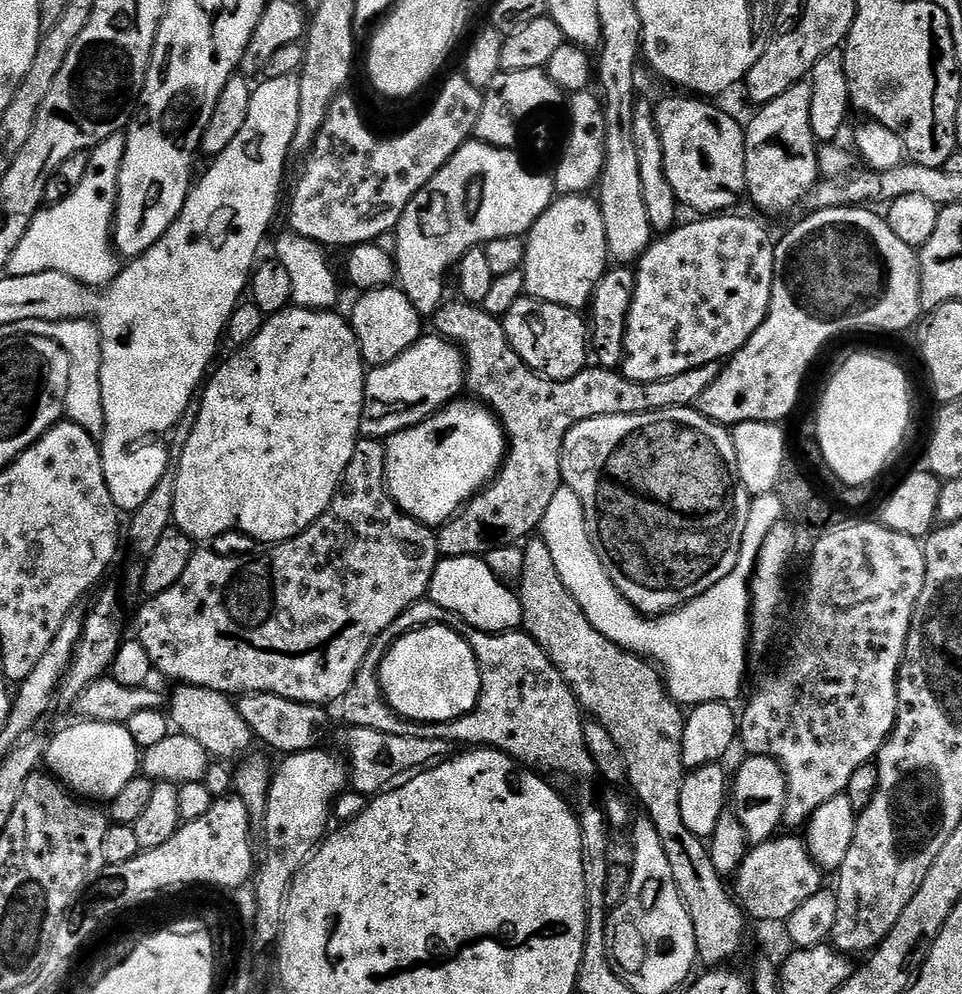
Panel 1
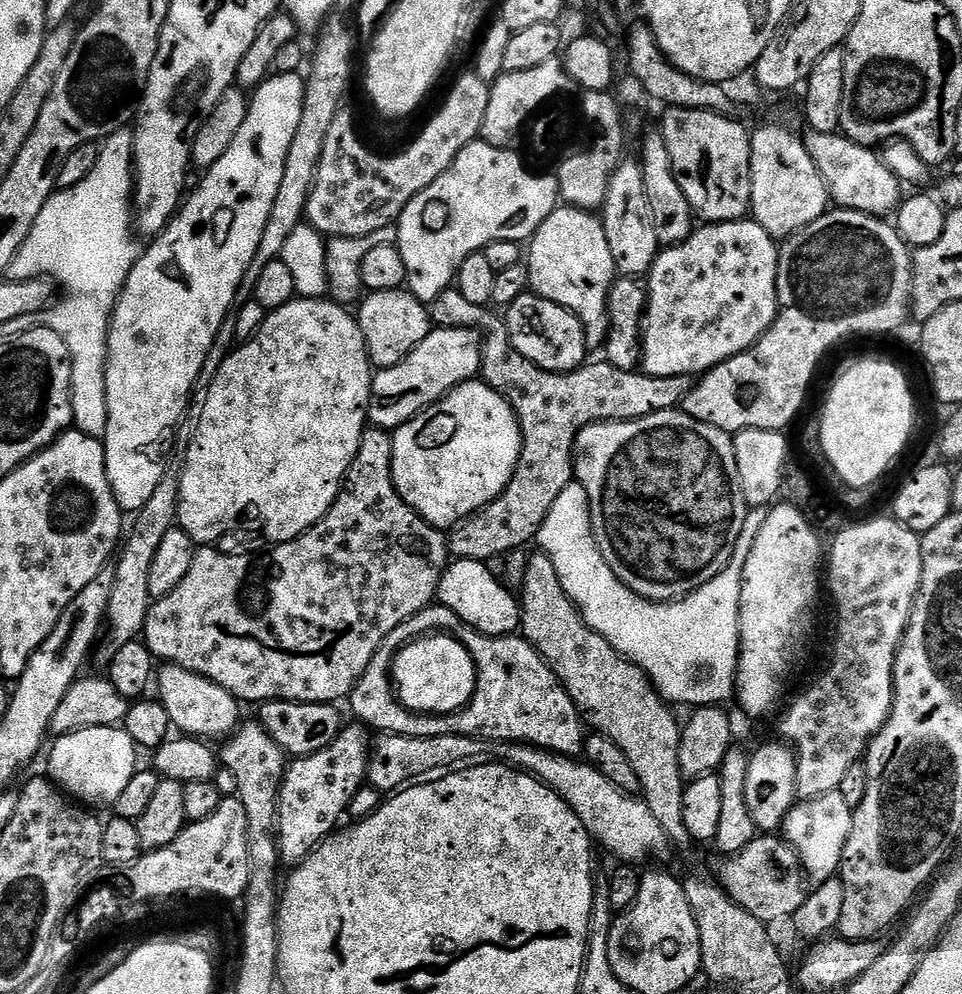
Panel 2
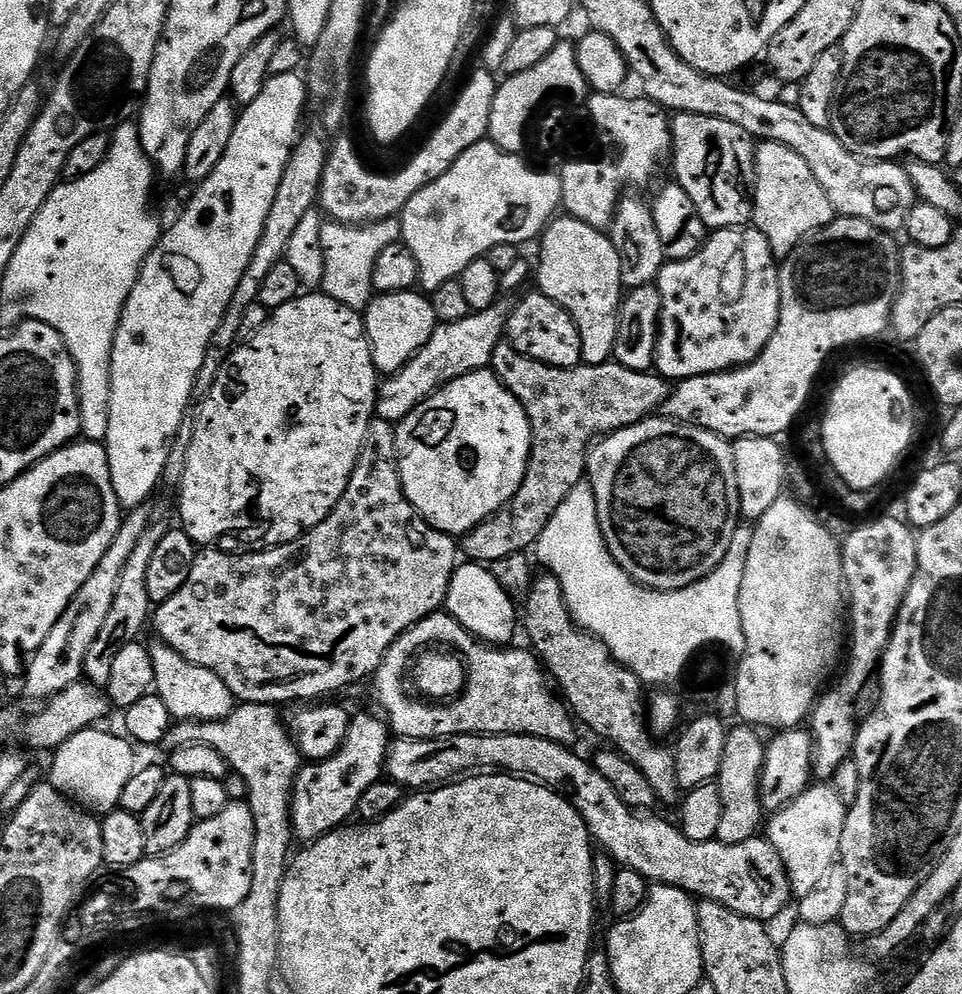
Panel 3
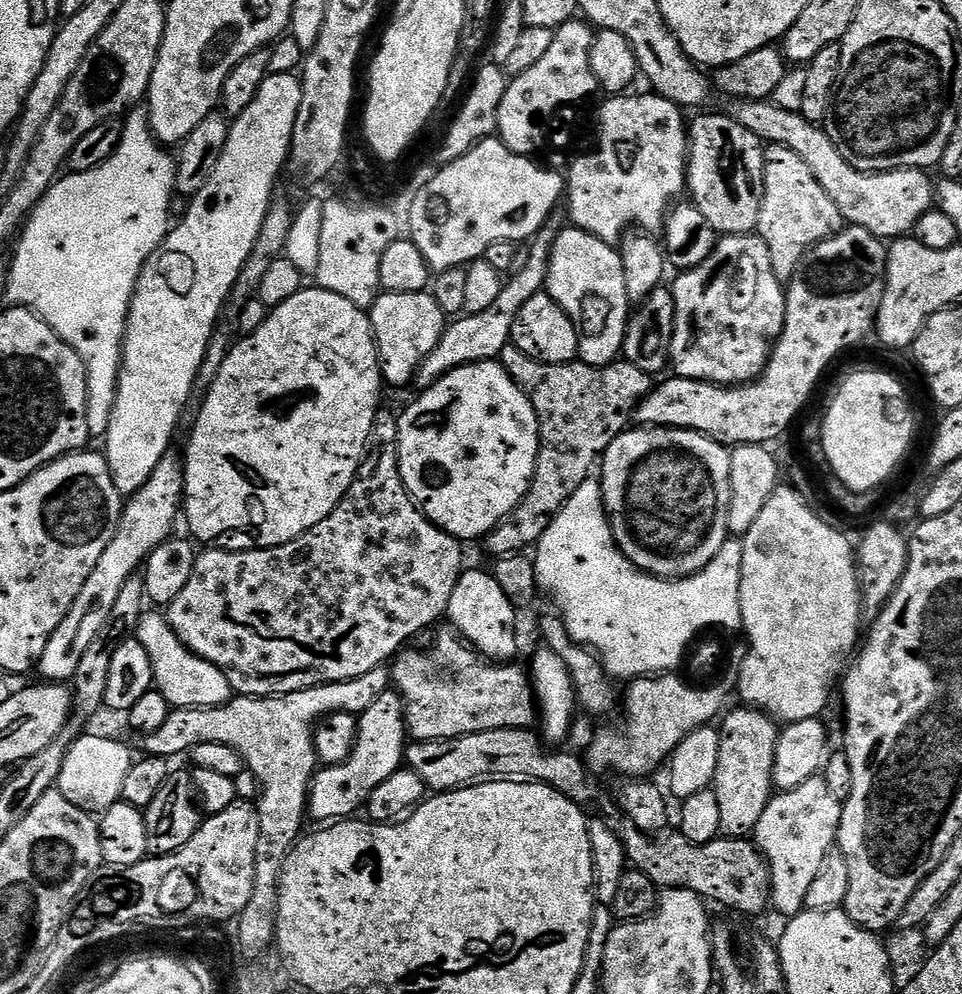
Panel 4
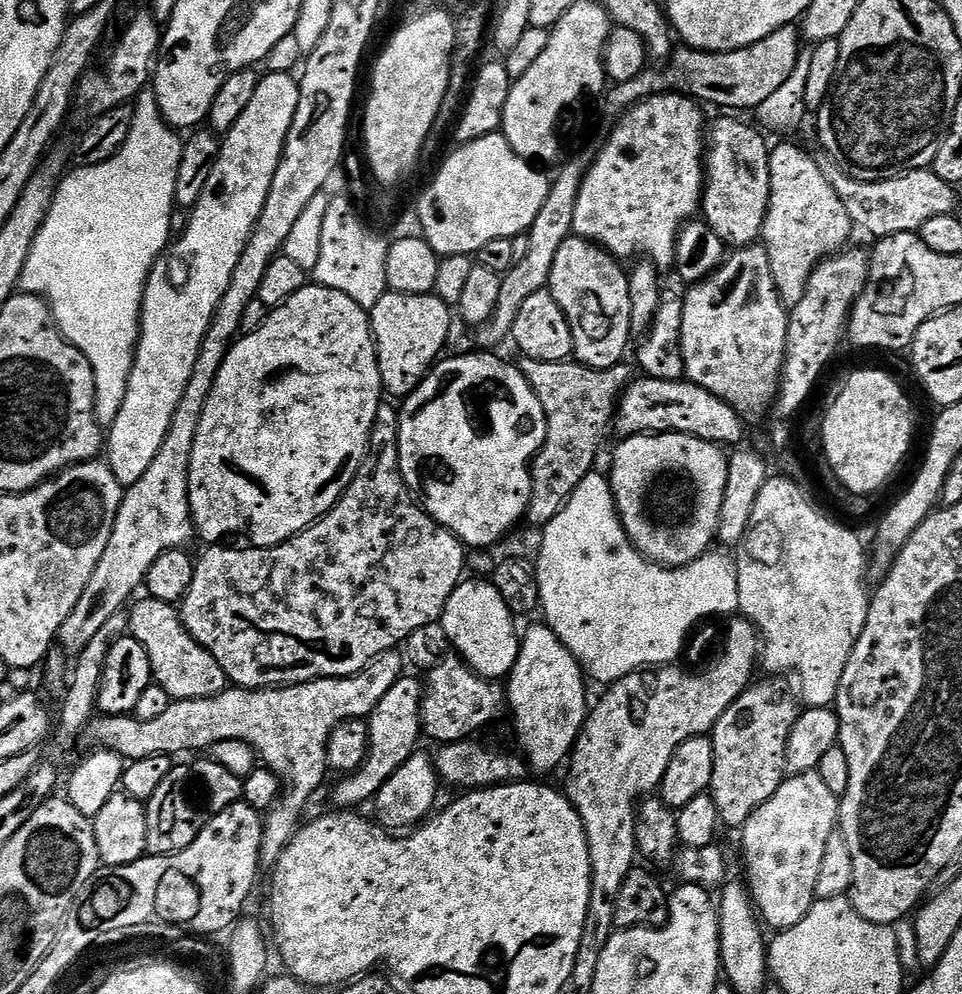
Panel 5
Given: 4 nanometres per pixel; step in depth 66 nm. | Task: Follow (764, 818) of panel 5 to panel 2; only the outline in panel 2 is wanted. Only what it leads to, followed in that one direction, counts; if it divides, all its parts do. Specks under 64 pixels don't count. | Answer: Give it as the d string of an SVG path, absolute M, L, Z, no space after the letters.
M840 791L801 799L786 814L782 825L782 839L798 854L800 867L813 885L833 879L840 871L846 838L850 838L854 809L846 806Z

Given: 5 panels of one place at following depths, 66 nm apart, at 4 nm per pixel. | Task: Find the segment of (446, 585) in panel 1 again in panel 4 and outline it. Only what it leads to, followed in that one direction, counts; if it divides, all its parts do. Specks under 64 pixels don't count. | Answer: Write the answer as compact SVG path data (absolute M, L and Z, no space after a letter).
M465 571L461 575L460 581L454 586L454 594L448 603L446 616L449 621L452 619L453 625L451 624L451 627L487 660L508 662L515 657L512 655L516 652L516 616L518 616L518 610L512 605L510 598L506 598L506 594L502 594L502 586L498 586L498 582L492 577L491 571Z

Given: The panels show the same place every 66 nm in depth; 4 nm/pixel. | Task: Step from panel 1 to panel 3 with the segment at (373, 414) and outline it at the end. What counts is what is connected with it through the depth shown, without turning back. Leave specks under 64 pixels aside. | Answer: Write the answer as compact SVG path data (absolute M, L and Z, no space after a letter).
M500 298L486 310L472 312L469 316L462 318L458 322L450 322L449 324L437 323L434 334L430 334L430 342L426 342L426 346L422 346L422 350L418 350L418 354L414 354L414 358L410 358L410 362L406 362L406 366L402 366L402 370L391 373L391 375L385 379L388 381L386 381L385 384L383 381L383 383L377 387L375 415L382 420L391 420L393 422L402 421L406 419L425 398L437 392L442 386L454 382L454 378L462 378L471 372L488 368L492 363L494 350L505 339L508 330L508 316L512 310L513 305L511 303L507 304L504 298Z

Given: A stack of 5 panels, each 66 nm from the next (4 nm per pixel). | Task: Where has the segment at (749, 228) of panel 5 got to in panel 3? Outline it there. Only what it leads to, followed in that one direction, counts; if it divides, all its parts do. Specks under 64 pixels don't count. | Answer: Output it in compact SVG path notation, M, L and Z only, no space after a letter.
M675 113L672 126L670 165L676 171L675 183L690 194L696 212L709 230L743 228L752 219L752 197L756 186L756 146L746 130L698 114Z

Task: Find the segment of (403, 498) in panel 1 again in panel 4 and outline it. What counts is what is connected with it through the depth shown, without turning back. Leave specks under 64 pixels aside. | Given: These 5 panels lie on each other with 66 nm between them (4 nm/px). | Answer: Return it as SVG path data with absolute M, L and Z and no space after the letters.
M499 359L483 360L477 364L467 364L461 368L451 368L438 382L423 389L420 397L403 413L399 413L400 433L398 444L400 446L400 473L404 479L406 490L412 495L416 505L423 512L424 517L432 524L437 524L444 532L456 537L461 542L487 537L488 533L496 529L505 518L510 515L522 502L522 498L528 492L528 487L534 474L534 466L540 449L540 427L538 426L538 414L534 414L534 406L530 398L510 378L510 374L500 365Z

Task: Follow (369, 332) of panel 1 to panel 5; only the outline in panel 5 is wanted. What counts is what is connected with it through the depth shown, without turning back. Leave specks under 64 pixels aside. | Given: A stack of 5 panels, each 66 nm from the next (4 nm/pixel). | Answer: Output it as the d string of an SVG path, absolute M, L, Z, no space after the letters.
M388 290L370 311L380 386L385 393L406 398L441 359L440 351L452 332L454 312L434 294L402 294Z

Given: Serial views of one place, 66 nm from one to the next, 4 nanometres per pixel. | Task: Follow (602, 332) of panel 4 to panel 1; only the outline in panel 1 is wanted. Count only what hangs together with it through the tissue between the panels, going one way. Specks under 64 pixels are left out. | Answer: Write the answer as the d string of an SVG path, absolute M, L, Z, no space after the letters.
M588 194L557 195L552 205L536 219L534 226L526 233L524 291L537 300L584 310L591 305L594 290L609 264L606 226L602 226L599 199Z

